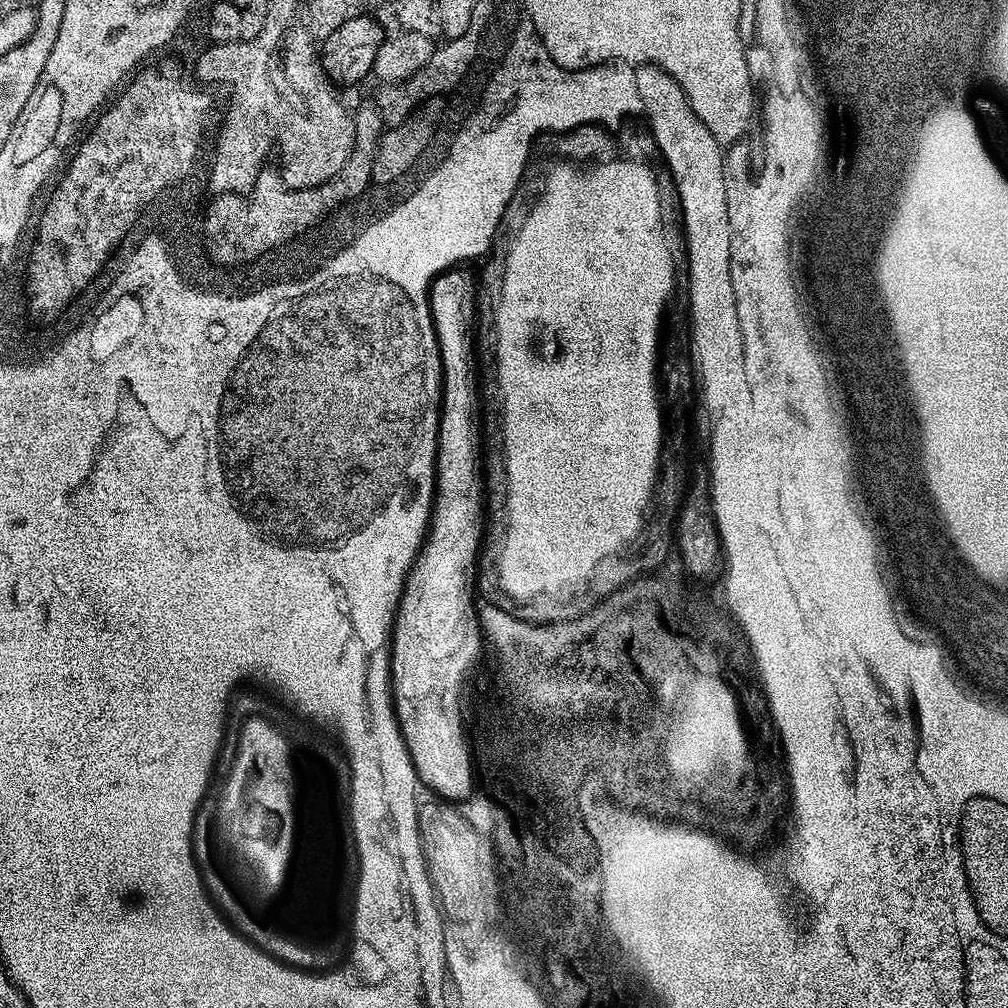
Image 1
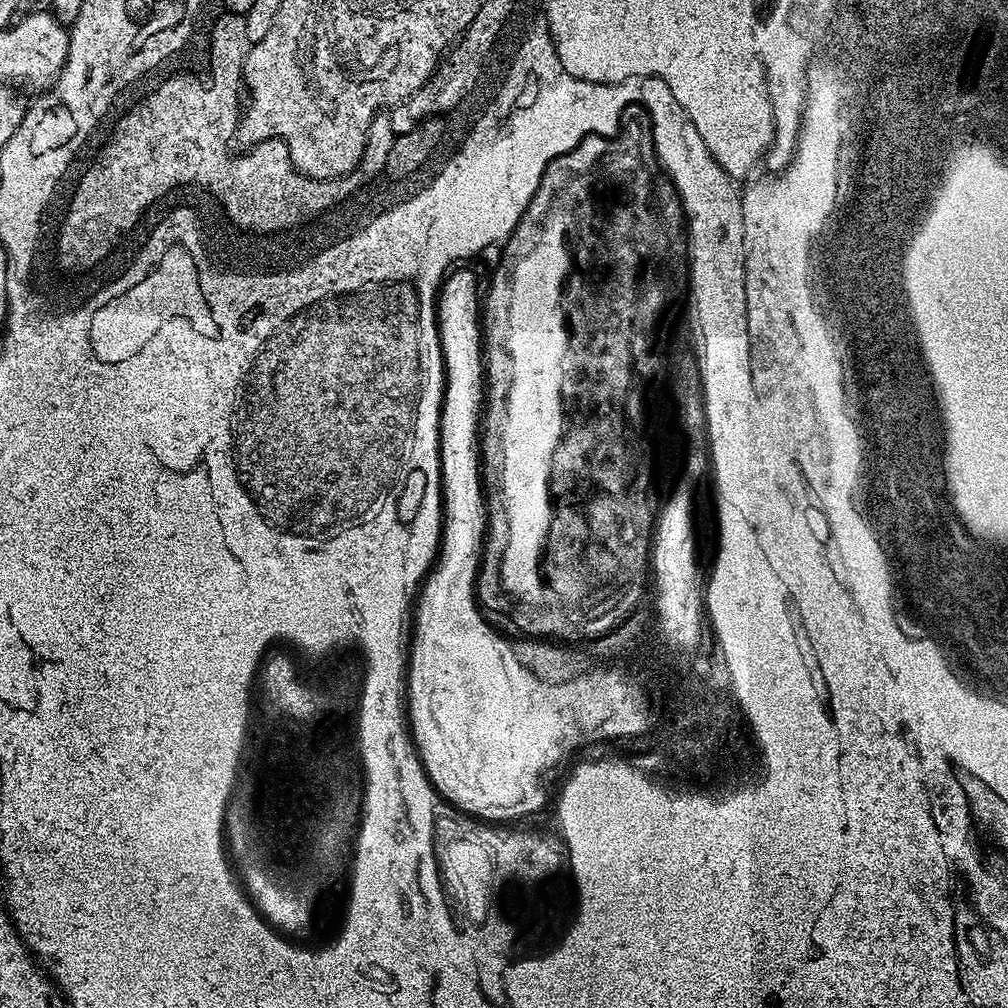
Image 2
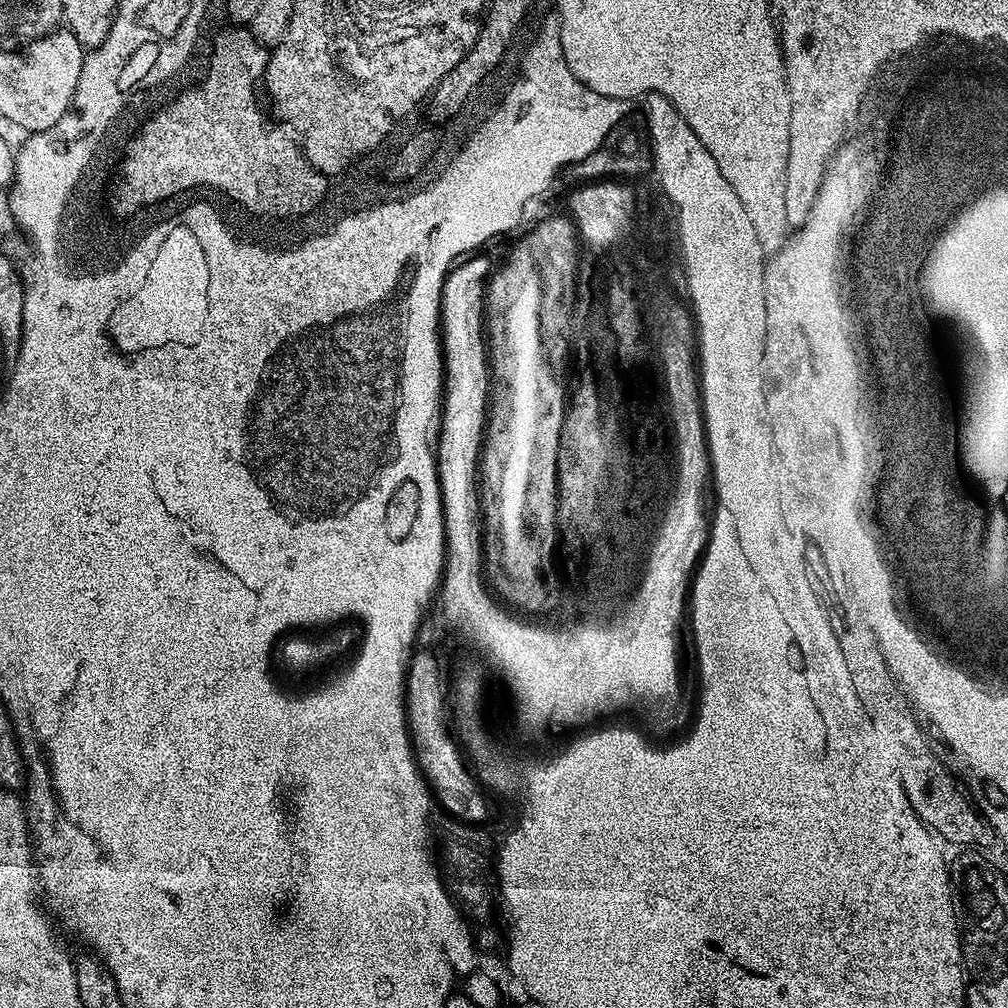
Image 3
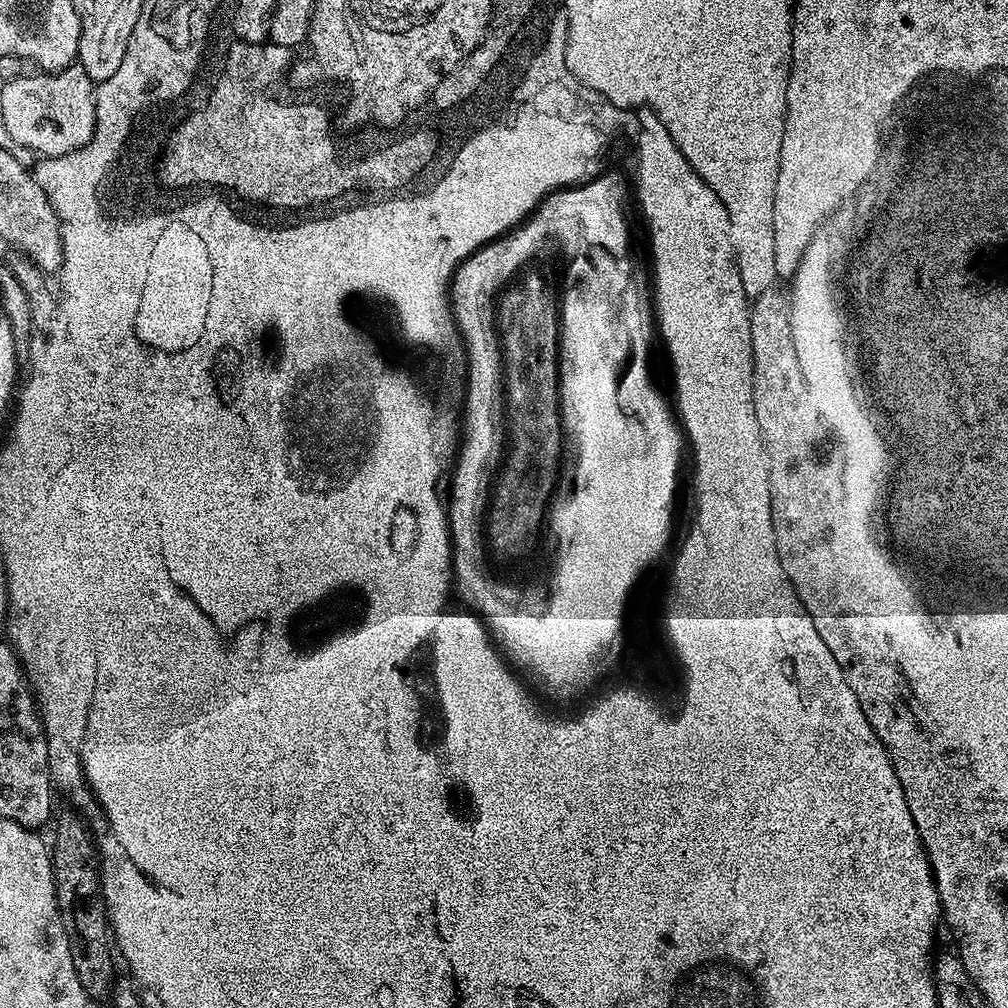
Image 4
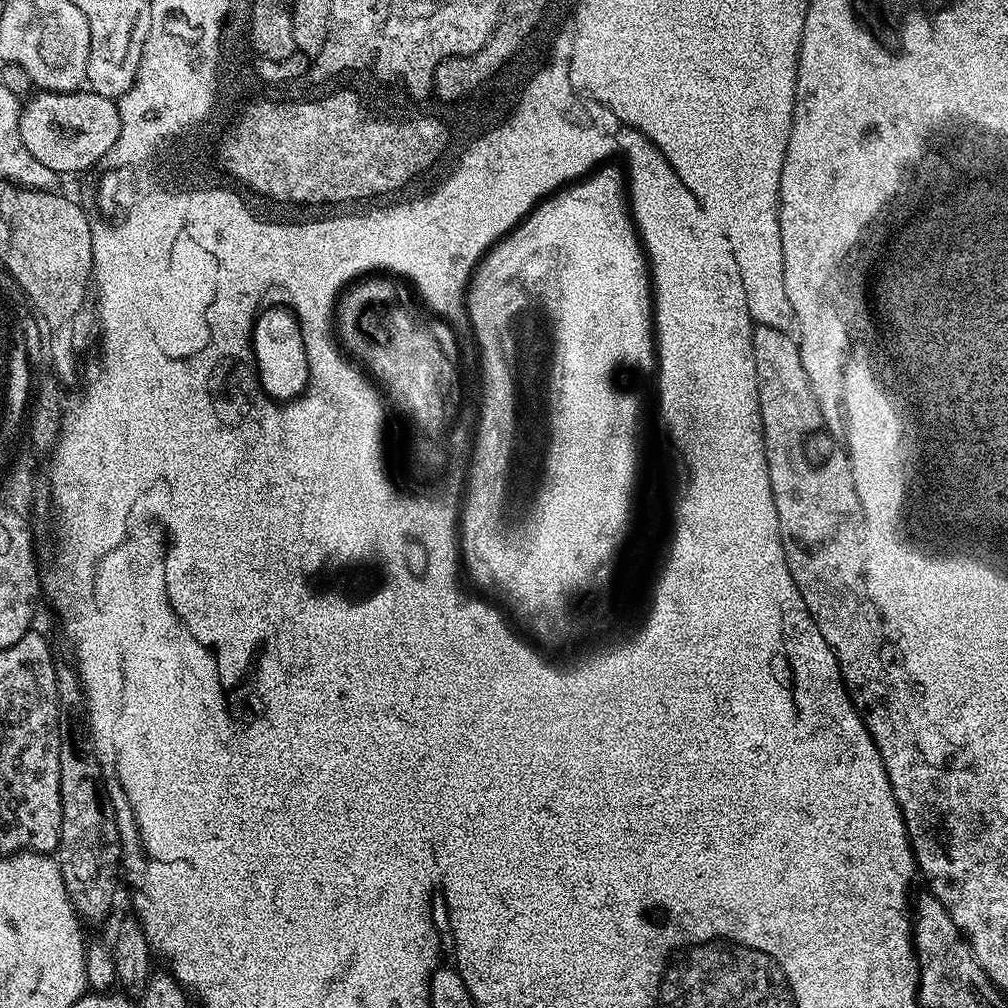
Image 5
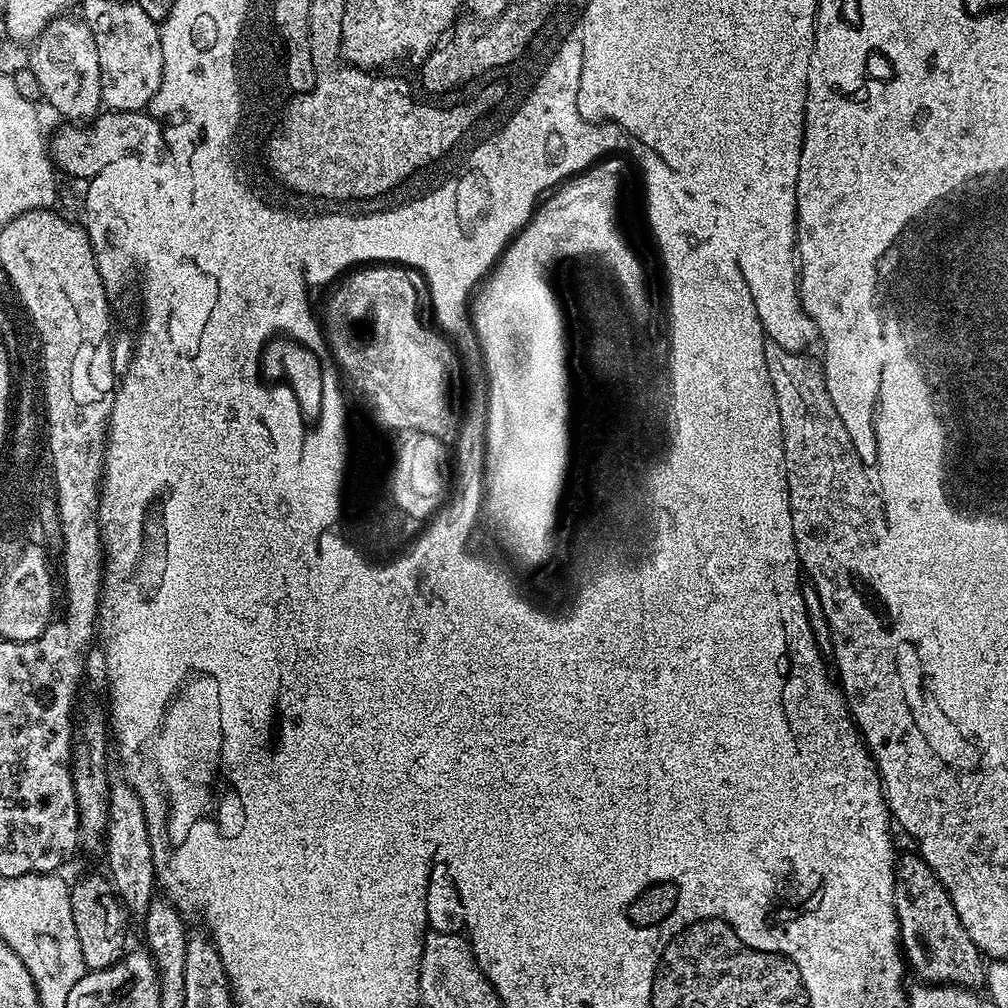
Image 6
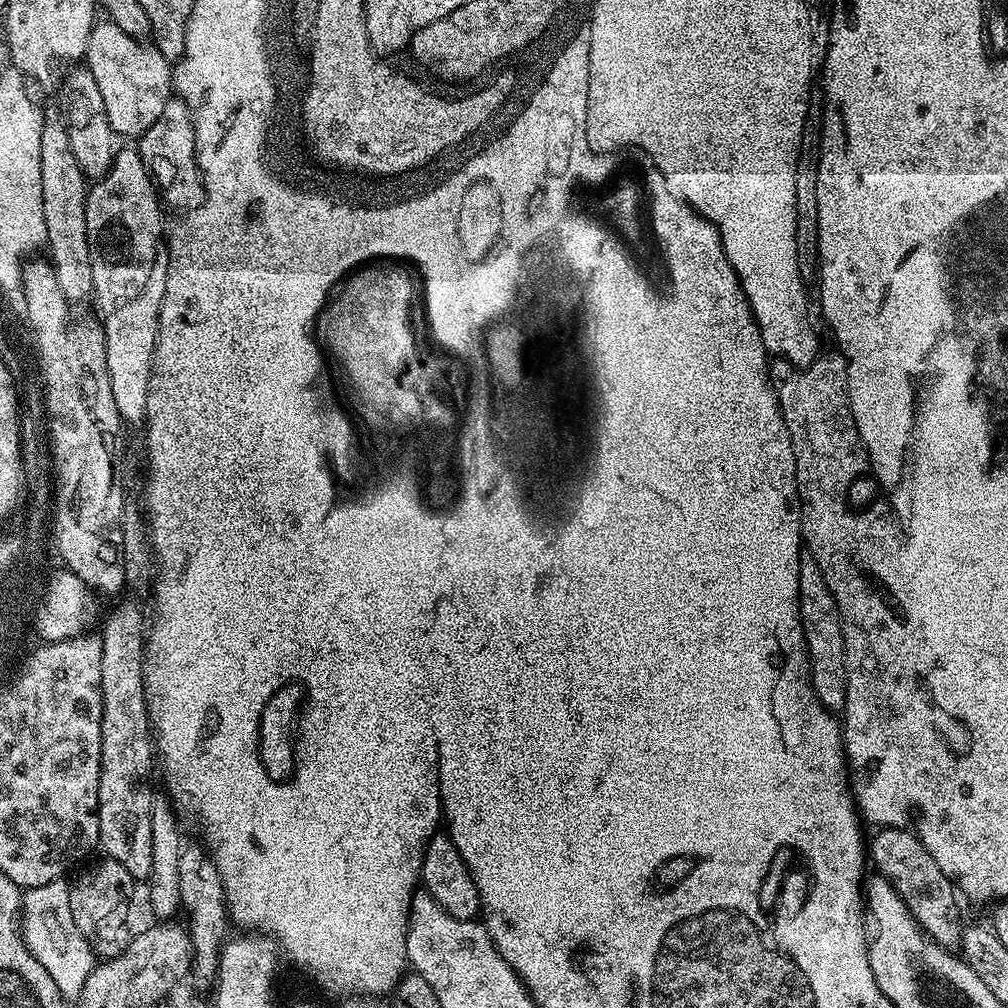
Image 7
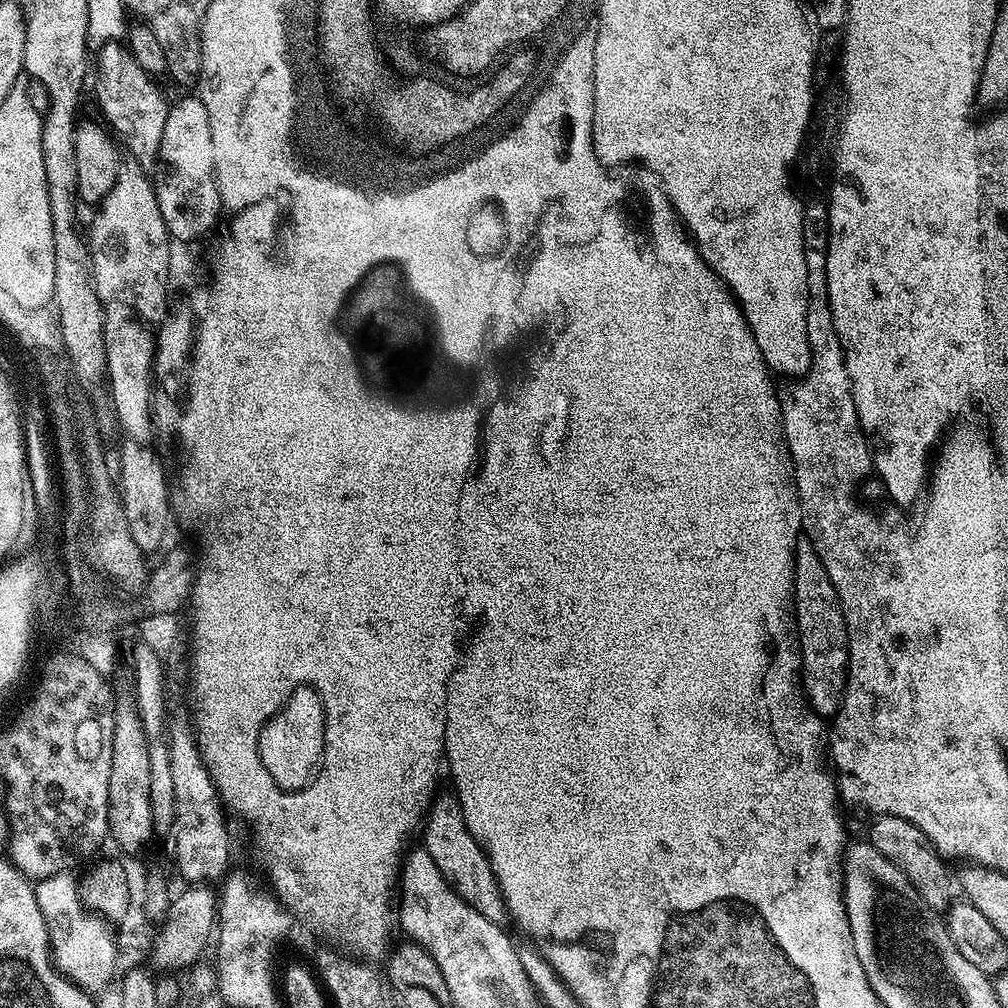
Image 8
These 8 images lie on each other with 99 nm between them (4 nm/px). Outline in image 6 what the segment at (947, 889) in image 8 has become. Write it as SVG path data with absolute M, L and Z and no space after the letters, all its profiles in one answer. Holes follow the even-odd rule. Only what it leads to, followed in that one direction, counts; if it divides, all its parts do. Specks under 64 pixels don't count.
M918 854L901 855L896 861L894 910L900 923L900 942L906 964L926 984L953 984L955 988L985 987L985 957L974 946L966 926L950 902L950 894L938 882L934 870Z

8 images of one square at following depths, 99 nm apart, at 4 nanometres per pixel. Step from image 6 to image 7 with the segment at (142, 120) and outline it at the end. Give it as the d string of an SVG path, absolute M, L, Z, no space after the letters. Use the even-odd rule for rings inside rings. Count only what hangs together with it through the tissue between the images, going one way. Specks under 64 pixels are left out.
M173 96L166 102L162 115L140 137L140 152L143 157L158 153L158 166L151 167L151 175L159 186L163 201L181 212L196 211L206 197L203 186L203 176L196 160L196 136L192 120L192 112L183 99Z

